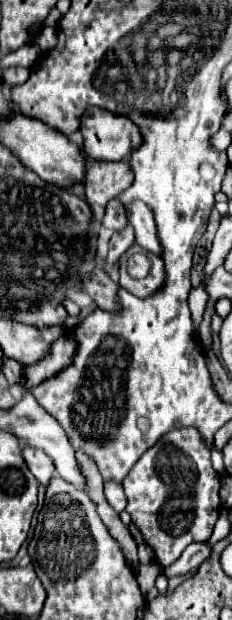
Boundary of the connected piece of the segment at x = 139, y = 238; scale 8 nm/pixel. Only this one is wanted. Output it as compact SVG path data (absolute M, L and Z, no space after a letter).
M132 201L128 203L128 213L130 213L128 217L130 225L134 227L136 233L136 243L146 251L160 255L160 241L156 237L156 223L152 211L142 201Z

